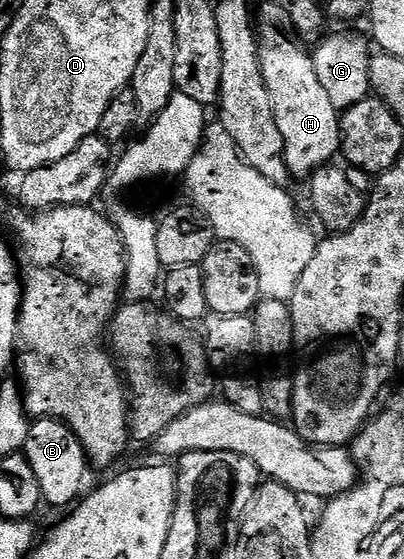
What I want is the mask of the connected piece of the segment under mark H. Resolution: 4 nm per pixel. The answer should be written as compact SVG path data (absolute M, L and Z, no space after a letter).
M267 25L258 30L260 42L259 58L261 71L265 75L265 87L269 91L269 103L273 103L273 119L277 119L277 127L281 131L281 139L285 139L285 159L292 178L310 178L312 173L322 165L334 162L341 149L341 113L335 109L328 92L321 87L314 70L314 59L310 52L301 46L287 41L287 37L275 25Z

